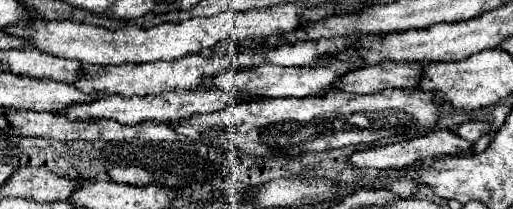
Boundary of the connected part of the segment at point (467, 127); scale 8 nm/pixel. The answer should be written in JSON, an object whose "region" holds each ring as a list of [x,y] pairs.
{"region":[[[464,122],[458,126],[456,134],[474,144],[474,142],[478,142],[480,136],[492,136],[492,128],[488,122]]]}

